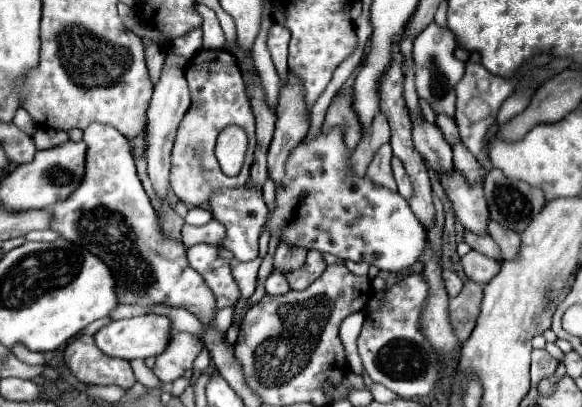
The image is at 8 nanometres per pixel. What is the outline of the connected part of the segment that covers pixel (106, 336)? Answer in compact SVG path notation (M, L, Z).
M147 313L147 315L137 315L131 319L111 321L109 325L105 325L103 329L99 329L95 333L95 343L105 355L131 361L131 359L147 359L151 355L159 355L165 349L165 345L169 343L169 337L171 337L169 317Z

